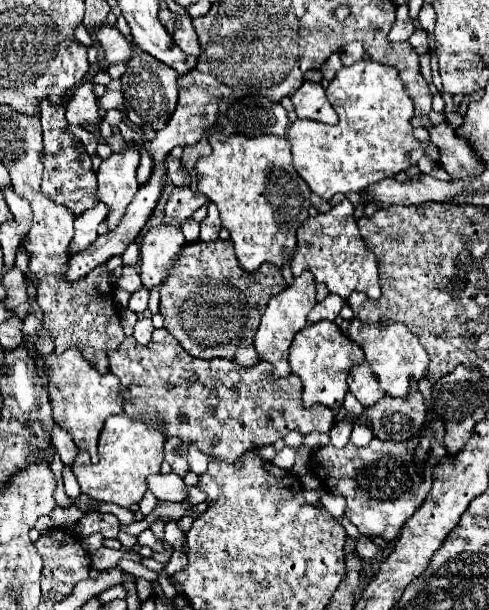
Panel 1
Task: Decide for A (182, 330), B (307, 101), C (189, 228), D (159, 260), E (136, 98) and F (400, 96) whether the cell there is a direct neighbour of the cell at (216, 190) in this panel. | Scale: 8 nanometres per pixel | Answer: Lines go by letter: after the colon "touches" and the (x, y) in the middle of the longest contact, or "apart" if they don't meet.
A: touches (244, 269)
B: apart
C: apart
D: apart
E: apart
F: touches (295, 169)

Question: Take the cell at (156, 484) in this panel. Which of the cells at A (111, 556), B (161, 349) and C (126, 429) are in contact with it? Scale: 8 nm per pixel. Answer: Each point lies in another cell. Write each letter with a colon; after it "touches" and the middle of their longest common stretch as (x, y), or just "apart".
A: apart
B: apart
C: touches (150, 476)

